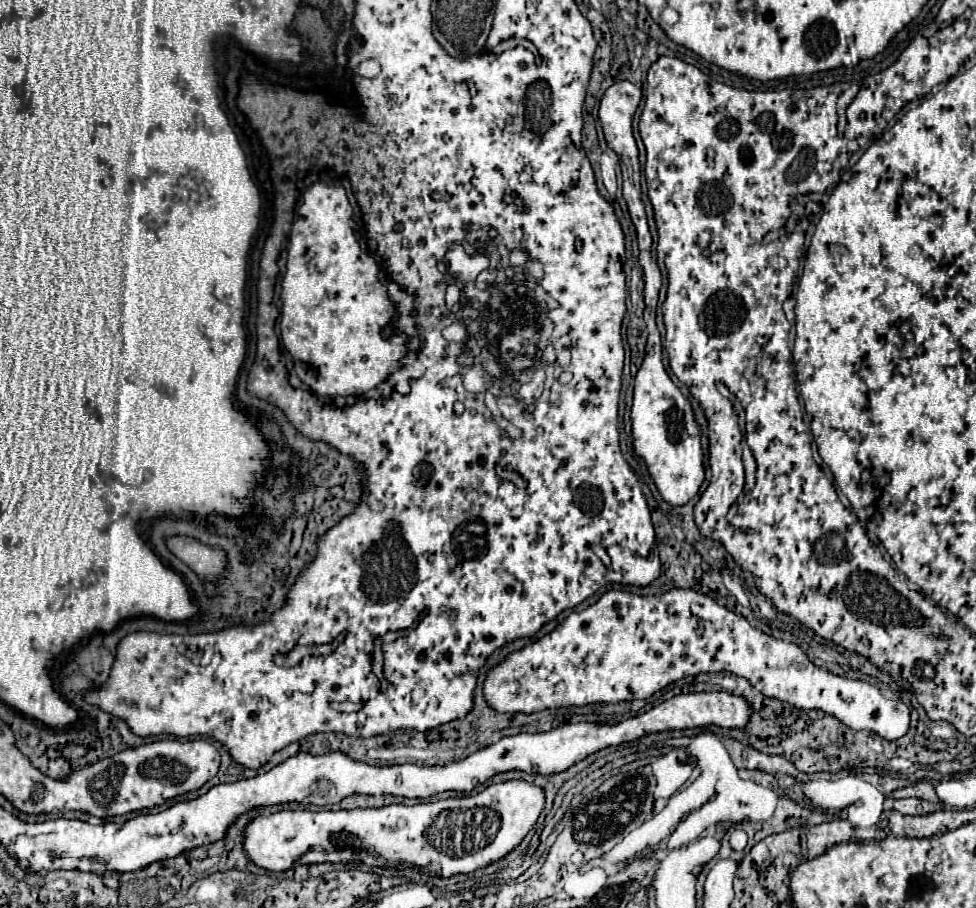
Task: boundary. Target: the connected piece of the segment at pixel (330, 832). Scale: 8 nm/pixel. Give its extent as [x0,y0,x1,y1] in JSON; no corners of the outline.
[244,780,544,878]

